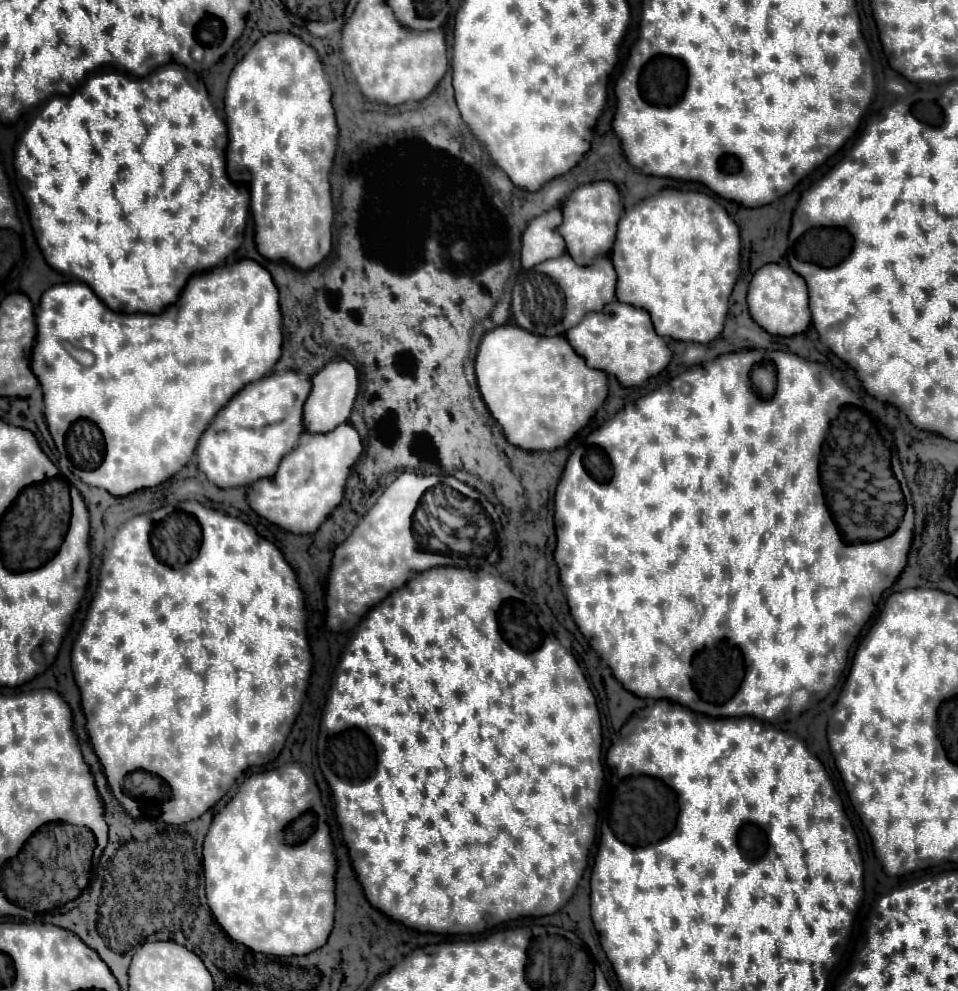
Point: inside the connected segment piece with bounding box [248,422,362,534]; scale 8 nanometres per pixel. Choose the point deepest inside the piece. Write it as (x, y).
(309, 484)

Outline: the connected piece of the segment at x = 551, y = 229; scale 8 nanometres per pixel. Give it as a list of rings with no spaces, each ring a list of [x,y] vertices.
[[[554,208],[536,216],[522,234],[522,266],[532,268],[548,258],[562,256],[566,244],[558,232],[562,224],[562,210]]]

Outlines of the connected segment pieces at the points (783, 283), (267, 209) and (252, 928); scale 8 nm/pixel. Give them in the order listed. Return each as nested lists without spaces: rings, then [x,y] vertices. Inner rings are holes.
[[[764,264],[748,286],[748,308],[752,318],[770,334],[792,336],[800,334],[810,324],[810,308],[808,308],[808,290],[806,282],[800,274],[796,274],[790,266],[780,264]]]
[[[270,32],[264,38],[260,38],[250,50],[248,54],[234,66],[230,78],[228,78],[228,86],[226,86],[226,98],[224,98],[224,110],[226,110],[226,124],[228,124],[228,150],[226,150],[226,158],[228,158],[228,174],[232,180],[244,184],[250,188],[250,196],[252,196],[252,216],[254,216],[254,224],[256,224],[256,246],[258,252],[270,260],[286,260],[292,266],[300,268],[300,270],[308,270],[312,266],[316,266],[318,262],[322,262],[330,248],[332,248],[332,220],[334,220],[334,210],[332,210],[332,194],[330,194],[330,170],[332,170],[332,160],[336,154],[336,140],[338,140],[338,124],[336,124],[336,116],[334,116],[334,106],[332,106],[332,88],[330,82],[326,78],[322,60],[318,56],[318,52],[306,44],[302,38],[290,34],[290,32]]]
[[[296,762],[252,774],[214,816],[202,846],[206,896],[214,918],[232,940],[272,956],[302,956],[326,944],[336,910],[336,856],[326,820],[316,782]]]

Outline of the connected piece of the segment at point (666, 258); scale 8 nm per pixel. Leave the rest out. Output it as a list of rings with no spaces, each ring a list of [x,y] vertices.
[[[662,188],[658,194],[638,202],[620,218],[610,258],[618,272],[616,298],[626,304],[642,304],[642,308],[654,316],[654,328],[658,328],[662,336],[708,344],[722,332],[728,300],[740,272],[740,228],[712,196]]]

